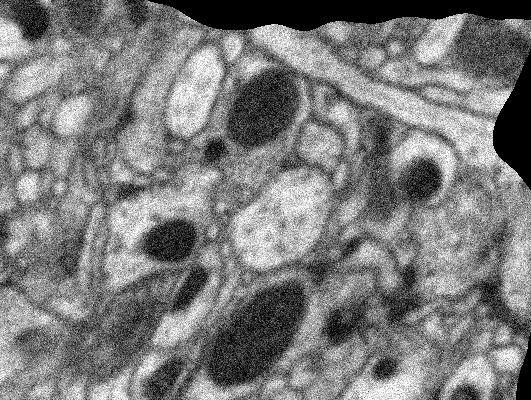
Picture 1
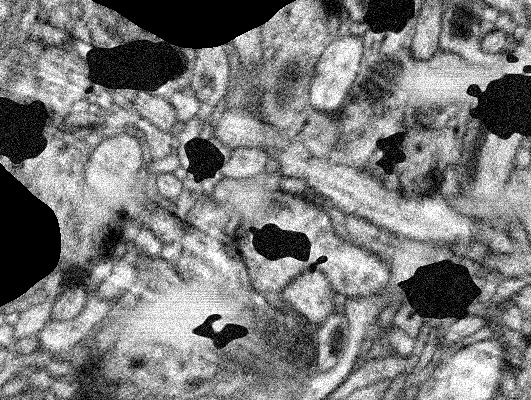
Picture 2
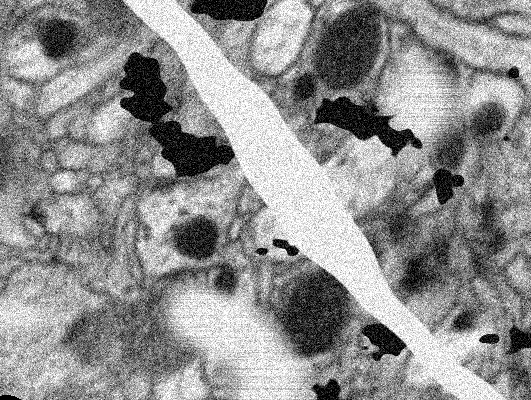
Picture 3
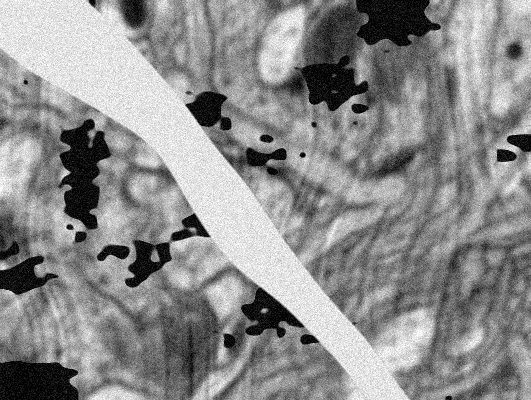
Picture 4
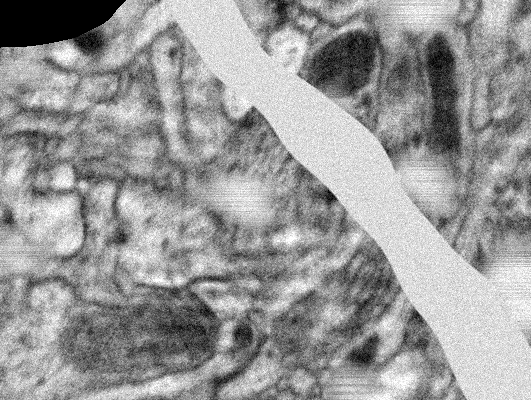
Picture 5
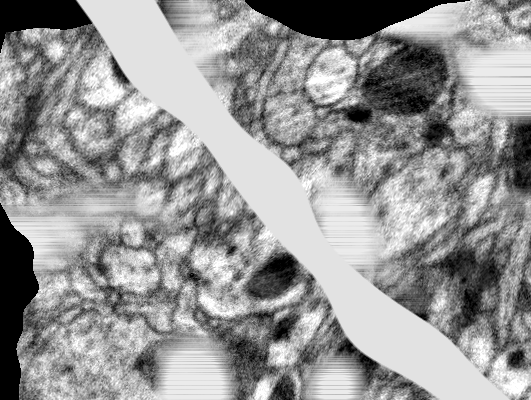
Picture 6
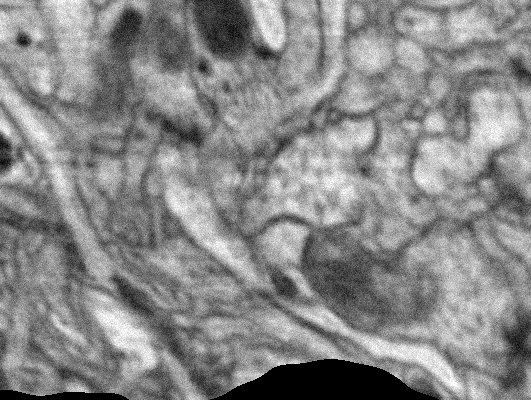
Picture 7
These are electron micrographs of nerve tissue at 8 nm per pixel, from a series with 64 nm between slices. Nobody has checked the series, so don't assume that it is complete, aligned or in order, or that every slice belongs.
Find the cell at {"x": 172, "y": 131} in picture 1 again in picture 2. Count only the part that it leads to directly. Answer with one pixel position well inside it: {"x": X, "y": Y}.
{"x": 332, "y": 81}

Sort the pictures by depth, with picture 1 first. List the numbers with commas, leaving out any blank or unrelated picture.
1, 3, 6, 5, 7, 4, 2

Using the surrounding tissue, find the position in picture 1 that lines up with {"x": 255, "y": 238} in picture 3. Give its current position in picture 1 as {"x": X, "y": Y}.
{"x": 235, "y": 239}

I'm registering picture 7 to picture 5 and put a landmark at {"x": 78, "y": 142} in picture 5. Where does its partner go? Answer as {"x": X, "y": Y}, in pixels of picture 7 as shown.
{"x": 430, "y": 83}

